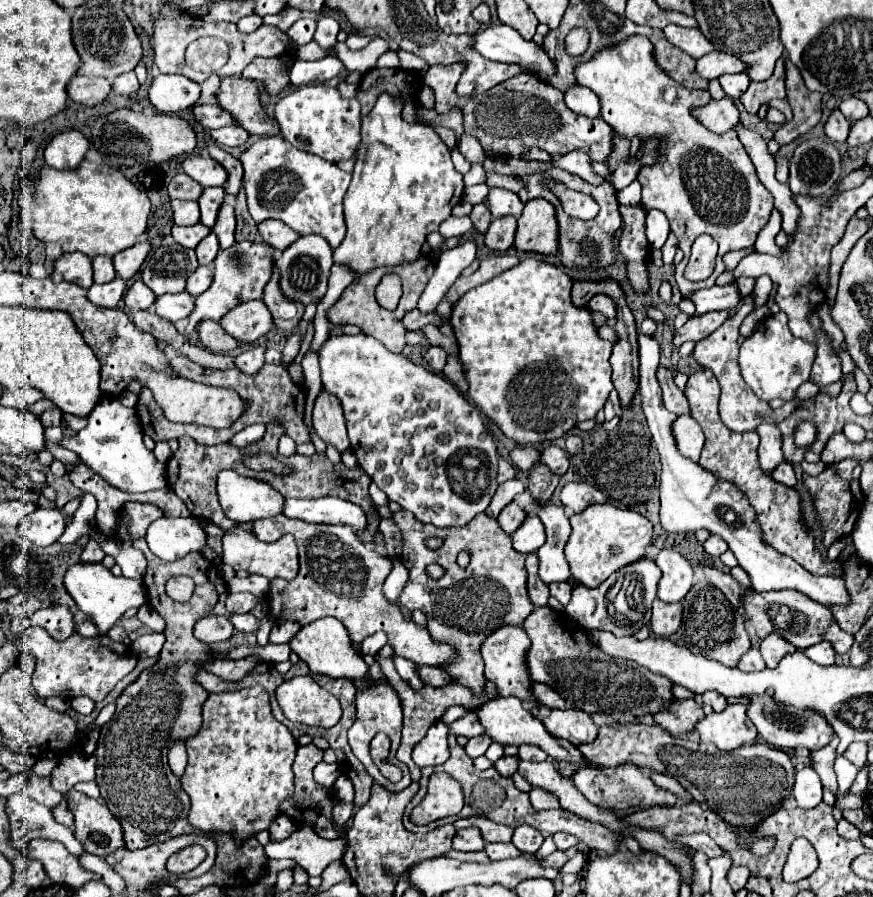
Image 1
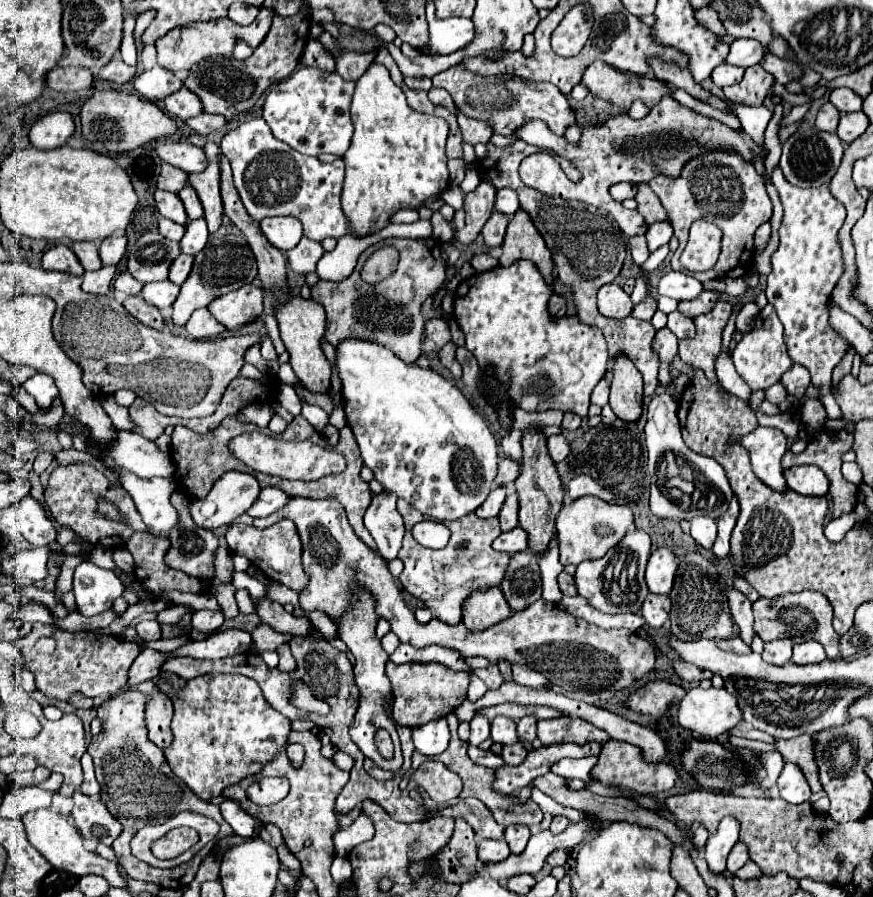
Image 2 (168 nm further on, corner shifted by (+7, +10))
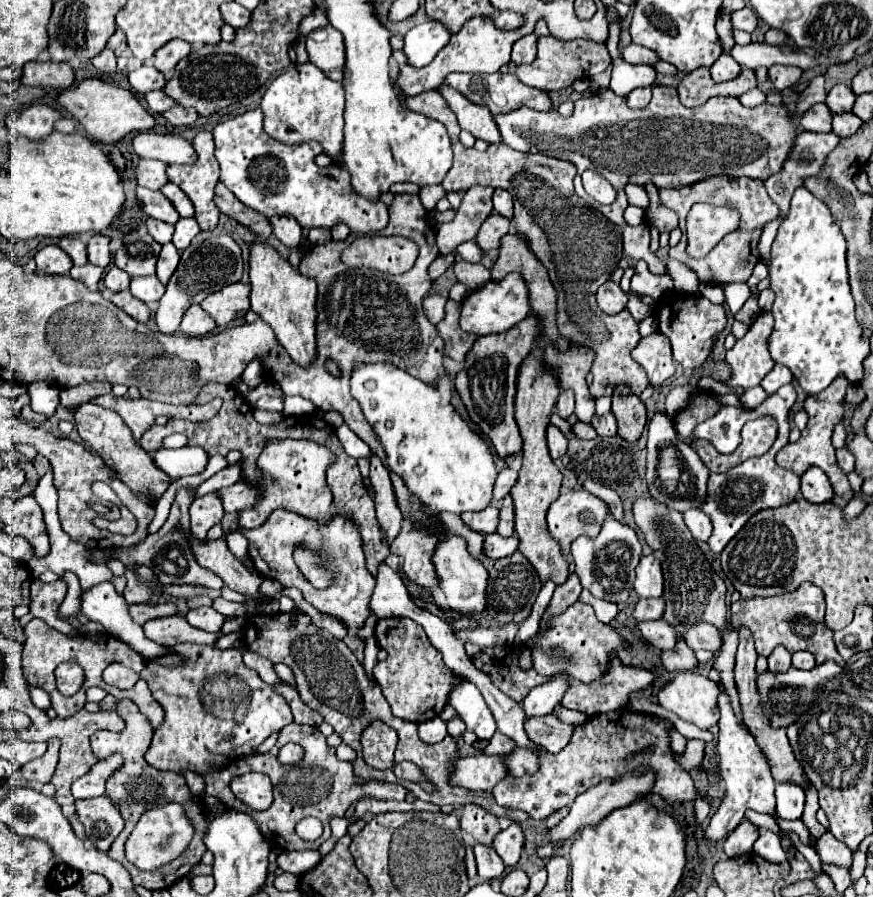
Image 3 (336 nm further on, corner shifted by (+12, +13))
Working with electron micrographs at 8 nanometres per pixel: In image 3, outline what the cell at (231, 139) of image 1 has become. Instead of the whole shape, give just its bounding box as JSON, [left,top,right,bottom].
[161,107,199,127]

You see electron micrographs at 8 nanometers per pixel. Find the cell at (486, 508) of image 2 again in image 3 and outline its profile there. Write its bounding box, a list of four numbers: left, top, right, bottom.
[461,505,499,535]

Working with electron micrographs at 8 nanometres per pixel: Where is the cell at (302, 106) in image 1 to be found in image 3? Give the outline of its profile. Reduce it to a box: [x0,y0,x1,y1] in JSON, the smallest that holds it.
[261,63,345,157]

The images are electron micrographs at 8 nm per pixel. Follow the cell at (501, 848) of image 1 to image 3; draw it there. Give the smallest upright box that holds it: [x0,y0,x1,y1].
[473,843,505,881]

